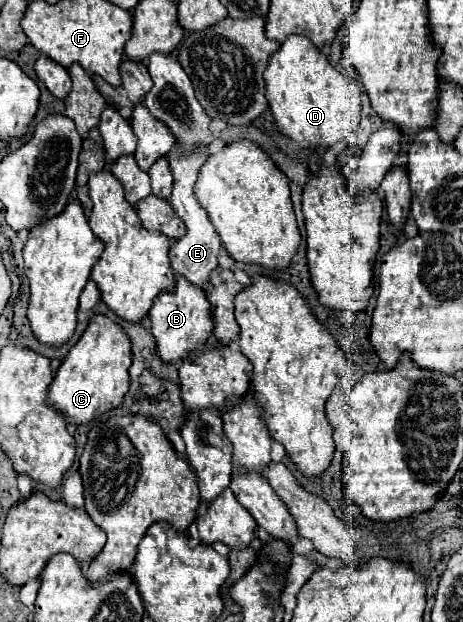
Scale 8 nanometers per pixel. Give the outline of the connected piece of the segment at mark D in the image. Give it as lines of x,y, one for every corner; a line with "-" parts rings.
290,35
276,53
268,59
268,69
264,71
266,81
266,97
270,103
270,109
274,113
278,129
288,135
292,141
296,141
304,149
316,149
320,145
332,147
340,139
348,139
350,133
358,129
360,121
360,87
354,79
340,73
328,57
314,47
314,43
302,35

